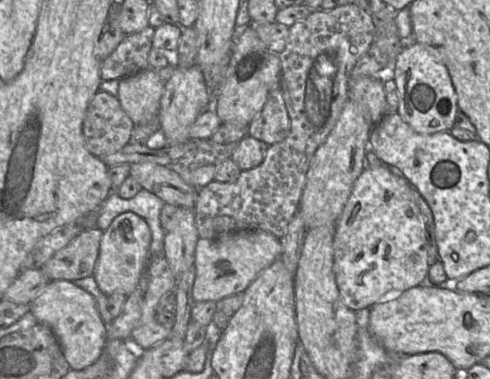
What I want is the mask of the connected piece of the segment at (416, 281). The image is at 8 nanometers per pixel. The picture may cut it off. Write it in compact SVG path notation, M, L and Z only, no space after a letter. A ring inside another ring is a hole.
M367 166L355 182L339 217L333 241L333 272L343 303L356 312L395 299L404 291L427 281L429 235L425 216L414 197L415 188L396 167Z

